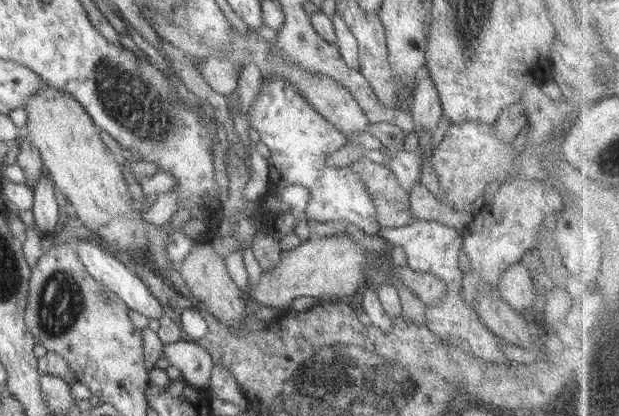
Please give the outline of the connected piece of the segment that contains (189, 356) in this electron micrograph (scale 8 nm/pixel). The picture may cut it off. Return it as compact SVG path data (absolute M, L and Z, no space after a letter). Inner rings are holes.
M180 341L163 344L162 349L162 357L167 359L170 366L175 366L175 368L181 371L185 382L197 388L207 389L210 384L211 374L215 365L211 354L209 354L205 347L200 343L195 344L194 342Z

